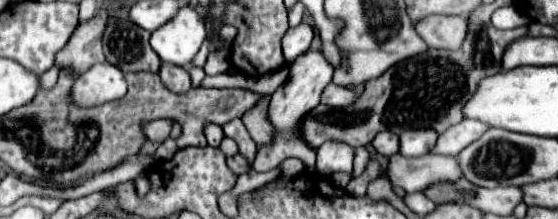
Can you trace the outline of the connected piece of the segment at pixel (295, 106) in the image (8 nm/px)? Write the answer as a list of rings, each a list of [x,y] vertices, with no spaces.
[[[308,49],[304,55],[300,55],[290,65],[290,77],[282,87],[276,89],[276,93],[272,95],[272,101],[270,101],[270,109],[268,109],[268,117],[276,125],[276,131],[278,131],[276,143],[272,147],[258,149],[256,159],[254,159],[254,171],[270,171],[270,169],[278,167],[288,157],[302,159],[304,165],[310,169],[310,173],[316,169],[314,167],[316,165],[316,151],[300,139],[298,123],[312,107],[316,107],[320,103],[322,91],[332,81],[332,75],[334,75],[334,67],[330,65],[330,61],[326,61],[326,57],[322,55],[320,49]]]

